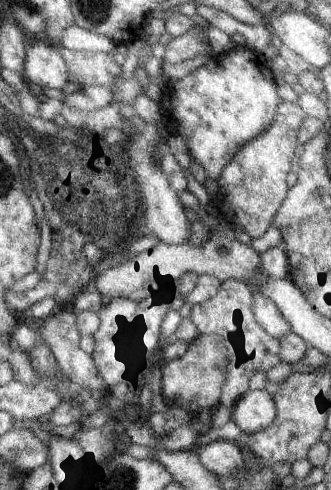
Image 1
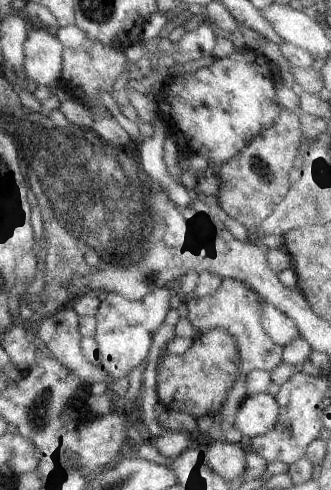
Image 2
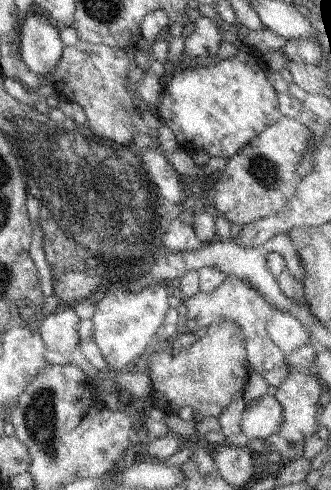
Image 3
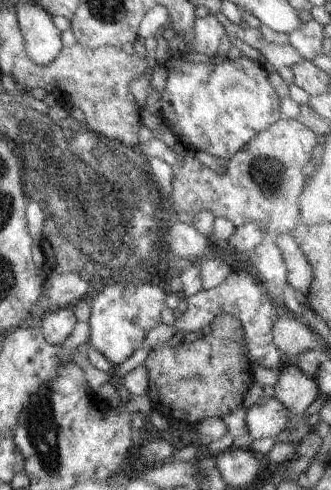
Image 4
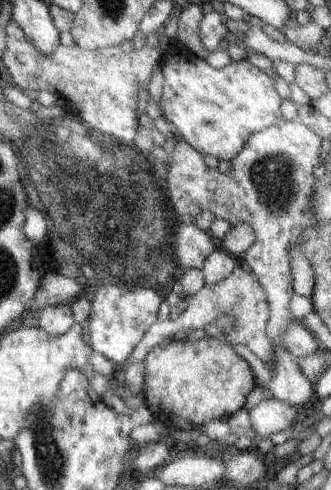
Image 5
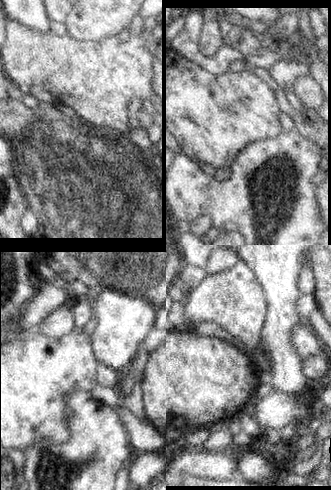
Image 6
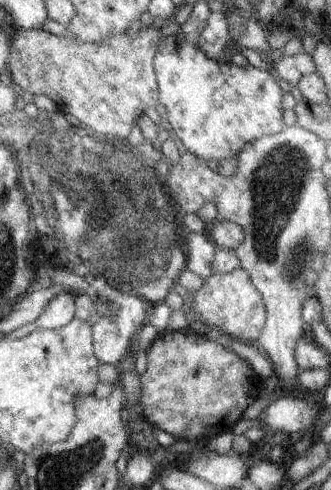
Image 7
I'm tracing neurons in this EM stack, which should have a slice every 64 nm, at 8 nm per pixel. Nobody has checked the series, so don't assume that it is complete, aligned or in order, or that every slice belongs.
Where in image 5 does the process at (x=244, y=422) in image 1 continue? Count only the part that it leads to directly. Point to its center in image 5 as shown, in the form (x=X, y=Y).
(x=269, y=416)

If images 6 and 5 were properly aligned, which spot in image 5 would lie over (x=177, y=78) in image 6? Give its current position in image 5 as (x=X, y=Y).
(x=180, y=70)

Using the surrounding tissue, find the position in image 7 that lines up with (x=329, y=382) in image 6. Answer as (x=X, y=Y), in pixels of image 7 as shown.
(x=329, y=387)

